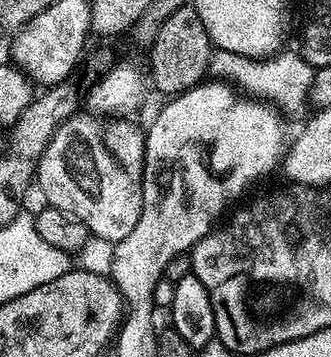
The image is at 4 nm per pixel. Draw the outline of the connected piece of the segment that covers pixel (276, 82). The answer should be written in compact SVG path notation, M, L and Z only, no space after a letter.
M216 50L209 62L209 73L215 79L233 85L242 84L249 97L276 106L282 104L281 111L285 115L288 113L292 116L307 111L308 92L314 70L315 67L311 66L302 54L294 50L293 52L282 50L266 59L238 56L237 53Z

